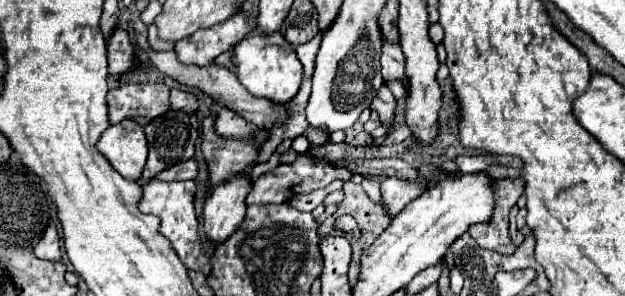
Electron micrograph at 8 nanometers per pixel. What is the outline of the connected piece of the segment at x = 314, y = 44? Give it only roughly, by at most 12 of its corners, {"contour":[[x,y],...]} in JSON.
{"contour":[[322,35],[296,47],[306,77],[312,77]]}

